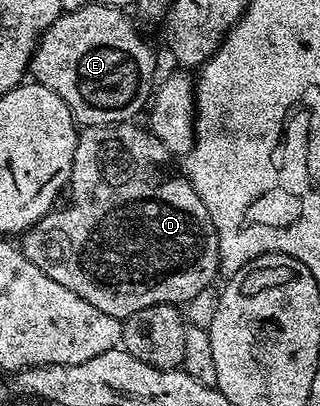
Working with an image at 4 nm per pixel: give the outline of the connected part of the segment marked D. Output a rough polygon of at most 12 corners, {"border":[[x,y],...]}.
{"border":[[137,123],[77,135],[19,248],[118,319],[221,273],[211,211]]}

